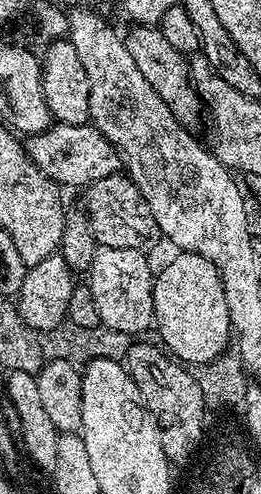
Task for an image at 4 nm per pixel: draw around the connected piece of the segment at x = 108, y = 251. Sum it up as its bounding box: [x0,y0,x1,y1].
[86,247,154,338]

